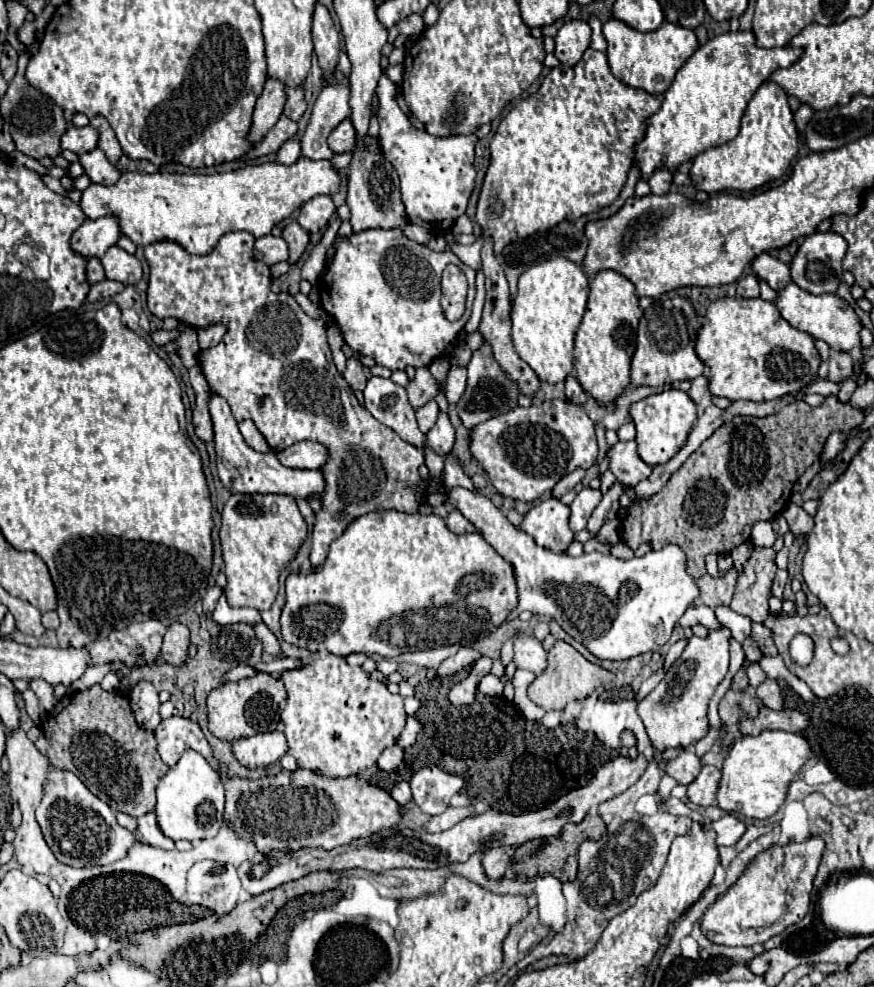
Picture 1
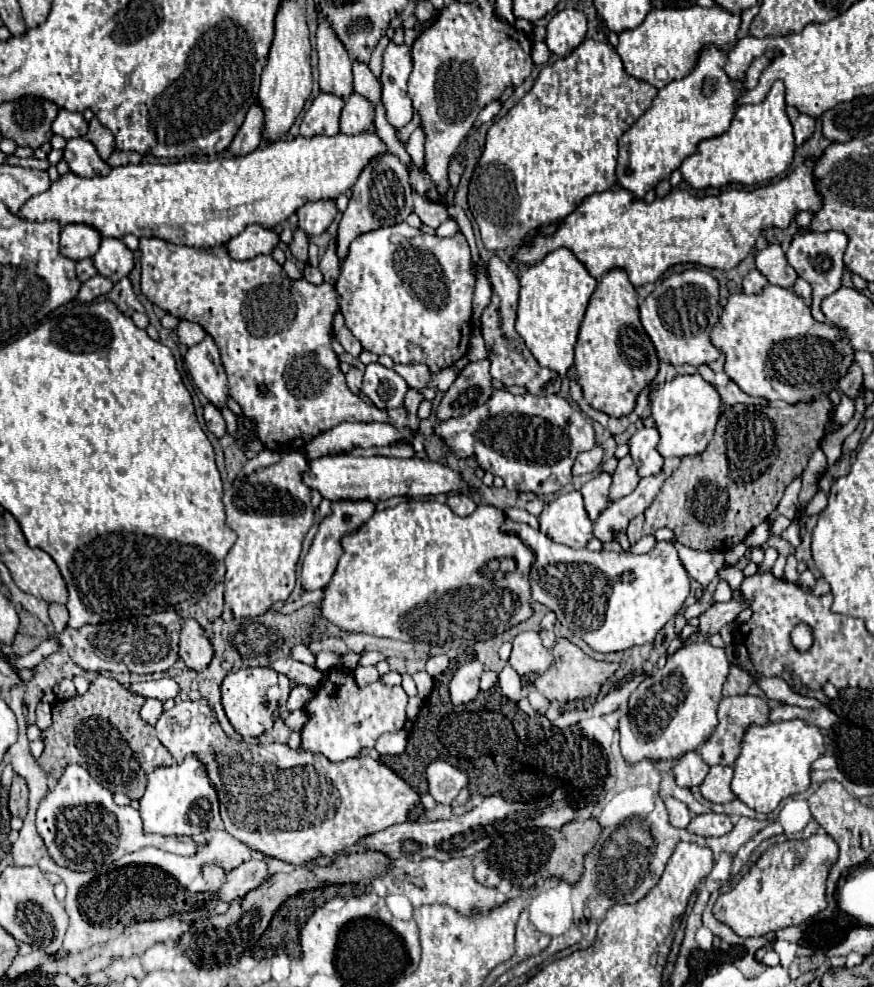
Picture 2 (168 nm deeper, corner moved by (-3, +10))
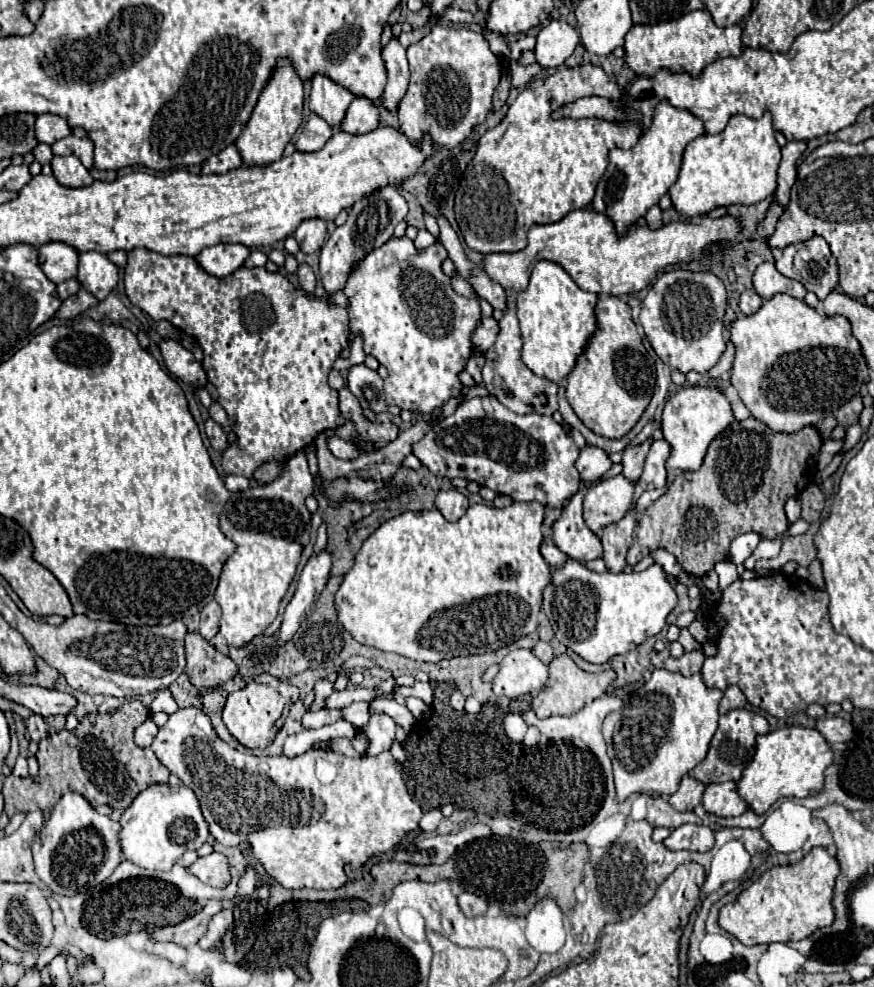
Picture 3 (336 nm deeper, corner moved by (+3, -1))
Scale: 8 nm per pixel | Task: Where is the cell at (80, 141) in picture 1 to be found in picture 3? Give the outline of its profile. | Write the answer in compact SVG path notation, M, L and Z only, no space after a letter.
M38 115L36 117L36 139L40 143L54 145L58 139L68 137L72 131L66 123L66 119L58 115Z

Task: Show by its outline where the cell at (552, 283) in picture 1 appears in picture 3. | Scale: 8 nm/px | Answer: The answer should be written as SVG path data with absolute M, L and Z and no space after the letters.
M552 261L536 263L528 287L516 297L522 335L522 361L532 373L558 383L572 371L596 327L596 299L596 293L582 291L560 265Z

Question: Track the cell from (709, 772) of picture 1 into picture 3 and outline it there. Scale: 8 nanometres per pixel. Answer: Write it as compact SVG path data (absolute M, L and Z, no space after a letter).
M736 781L706 785L702 807L706 813L714 813L718 817L736 817L748 809L748 805L736 793Z

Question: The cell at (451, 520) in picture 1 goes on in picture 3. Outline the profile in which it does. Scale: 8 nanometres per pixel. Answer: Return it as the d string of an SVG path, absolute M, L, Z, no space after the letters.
M458 489L440 491L440 493L436 495L434 505L436 505L436 509L438 509L448 521L458 521L458 519L466 513L466 509L470 507L466 495L460 493Z

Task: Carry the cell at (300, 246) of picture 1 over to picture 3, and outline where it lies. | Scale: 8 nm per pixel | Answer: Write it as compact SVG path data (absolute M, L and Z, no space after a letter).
M300 263L300 265L298 265L296 275L298 275L300 287L302 287L304 291L312 293L312 291L314 291L314 287L316 287L316 275L314 275L312 267L310 267L310 265L306 265L306 263Z

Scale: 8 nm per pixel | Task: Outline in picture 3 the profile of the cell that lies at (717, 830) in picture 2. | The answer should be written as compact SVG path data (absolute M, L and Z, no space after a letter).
M682 825L674 829L668 839L664 839L664 845L672 851L708 851L714 845L714 831L706 825Z

